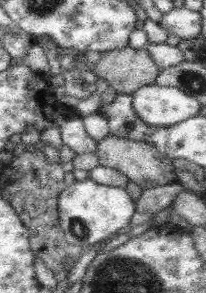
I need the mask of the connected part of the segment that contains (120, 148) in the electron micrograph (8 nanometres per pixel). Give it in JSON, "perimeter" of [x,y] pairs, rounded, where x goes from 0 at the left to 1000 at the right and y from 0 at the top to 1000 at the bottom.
{"perimeter":[[[539,457],[510,474],[476,478],[466,526],[481,532],[481,563],[573,577],[631,618],[665,625],[699,648],[859,618],[850,597],[859,577],[840,563],[840,543],[782,522],[743,488],[568,468]]]}

